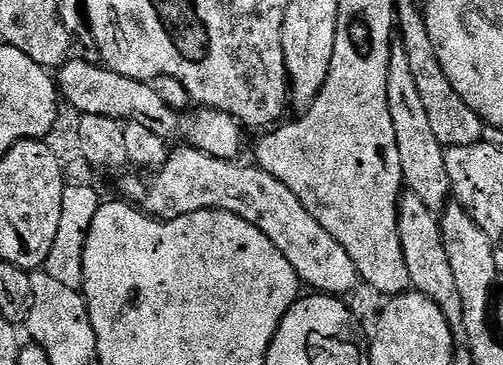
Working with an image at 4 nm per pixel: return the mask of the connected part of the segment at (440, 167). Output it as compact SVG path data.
M401 44L392 45L391 59L389 60L389 104L393 116L393 130L397 132L397 148L401 151L401 168L406 189L416 194L430 210L439 212L452 201L453 191L449 180L449 168L445 168L445 147L441 140L433 132L429 116L425 112L425 103L421 100L421 92L417 89L417 83L413 72L409 72L409 56L405 54L405 48Z

